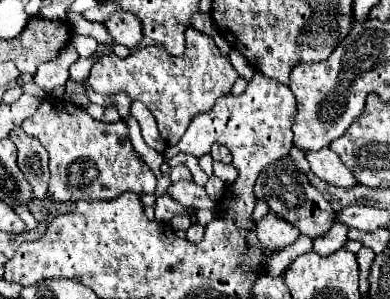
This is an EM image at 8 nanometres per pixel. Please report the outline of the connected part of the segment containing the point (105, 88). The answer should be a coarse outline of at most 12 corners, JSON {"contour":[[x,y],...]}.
{"contour":[[190,26],[184,55],[160,45],[92,65],[100,95],[126,93],[176,145],[238,73]]}

